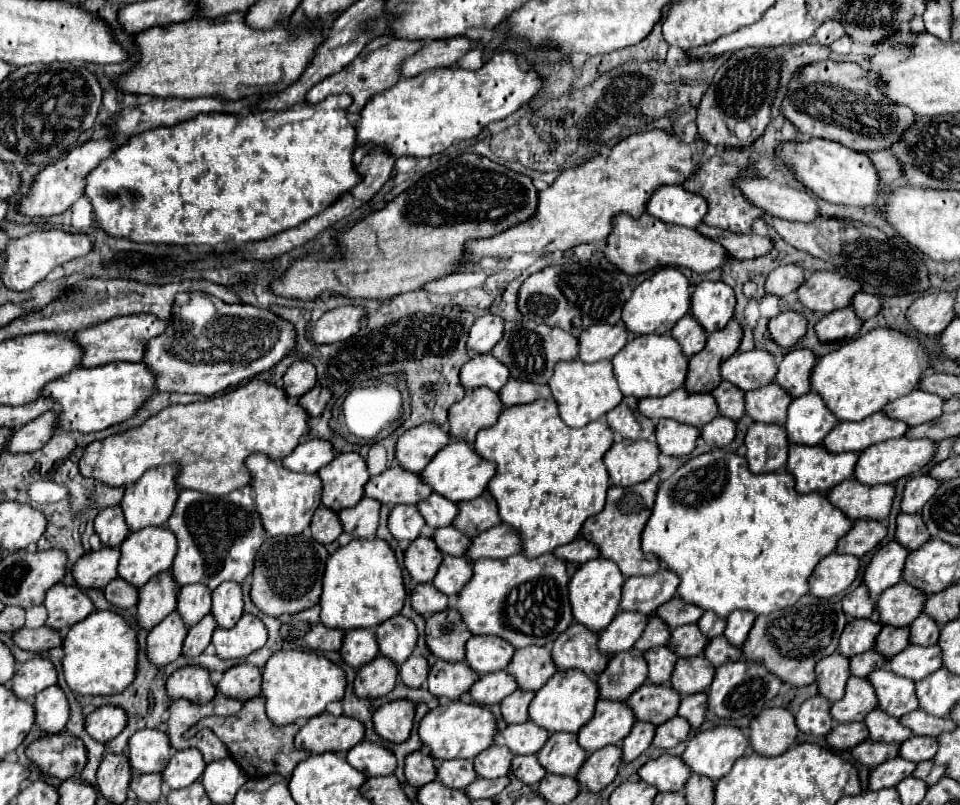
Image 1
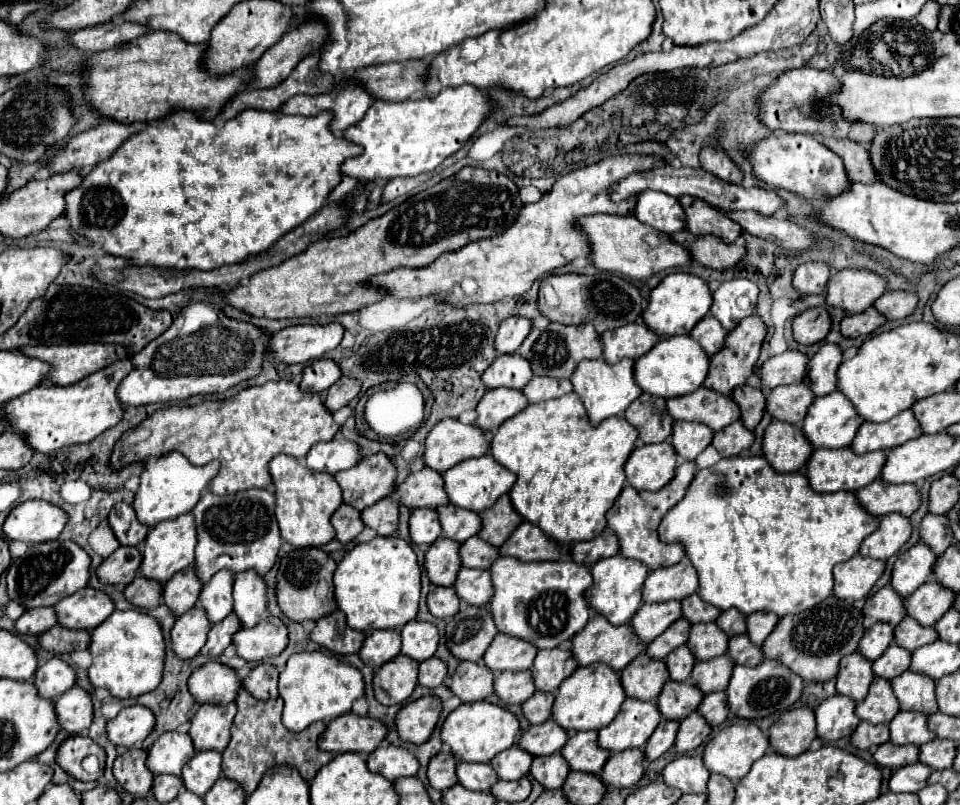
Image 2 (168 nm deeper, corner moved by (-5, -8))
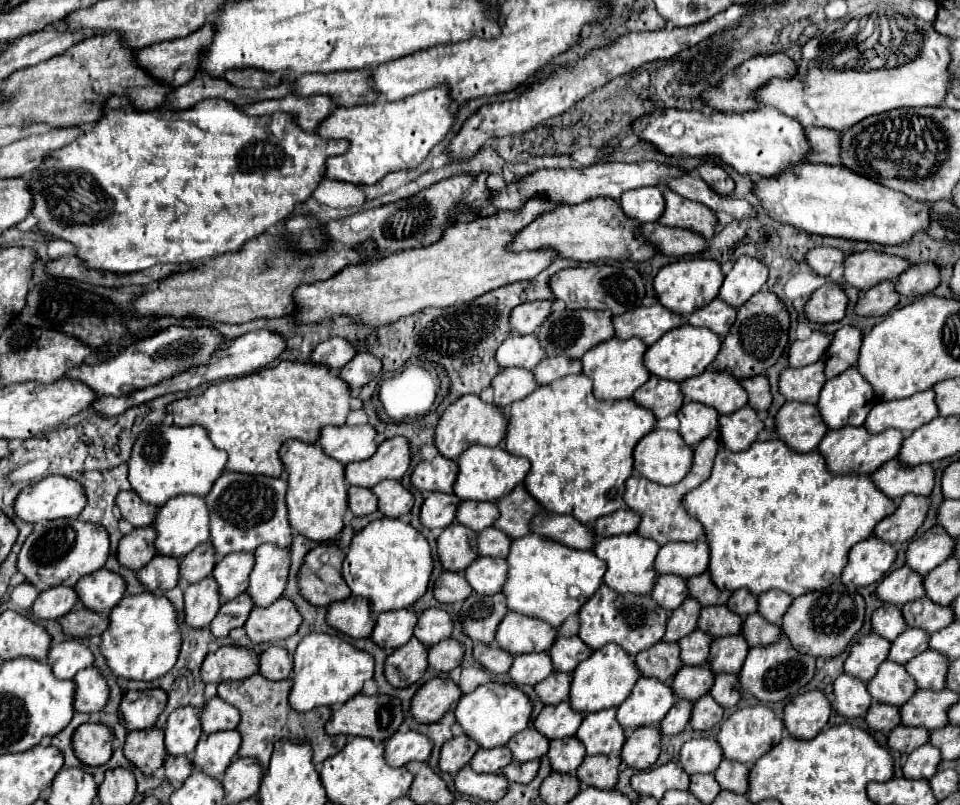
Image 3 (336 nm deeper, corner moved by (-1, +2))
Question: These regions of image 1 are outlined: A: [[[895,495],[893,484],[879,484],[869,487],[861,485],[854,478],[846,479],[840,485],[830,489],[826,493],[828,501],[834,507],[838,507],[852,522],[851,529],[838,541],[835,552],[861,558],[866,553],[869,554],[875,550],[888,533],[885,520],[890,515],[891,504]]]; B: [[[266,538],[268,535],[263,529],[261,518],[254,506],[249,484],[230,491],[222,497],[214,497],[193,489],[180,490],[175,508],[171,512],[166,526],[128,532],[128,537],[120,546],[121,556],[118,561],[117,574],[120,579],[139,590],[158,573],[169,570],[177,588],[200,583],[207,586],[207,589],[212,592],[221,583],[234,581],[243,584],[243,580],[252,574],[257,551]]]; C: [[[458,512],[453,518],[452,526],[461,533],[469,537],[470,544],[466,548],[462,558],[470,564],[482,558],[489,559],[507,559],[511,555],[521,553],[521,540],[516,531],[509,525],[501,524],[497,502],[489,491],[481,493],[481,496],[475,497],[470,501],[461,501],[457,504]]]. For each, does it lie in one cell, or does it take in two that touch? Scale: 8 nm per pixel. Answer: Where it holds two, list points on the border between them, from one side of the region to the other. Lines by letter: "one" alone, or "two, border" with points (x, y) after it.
A: two, border (852, 522), (858, 518), (870, 518), (884, 522)
B: two, border (165, 527), (176, 538), (176, 550), (169, 569)
C: two, border (500, 524), (495, 524), (487, 530), (483, 530), (470, 540)

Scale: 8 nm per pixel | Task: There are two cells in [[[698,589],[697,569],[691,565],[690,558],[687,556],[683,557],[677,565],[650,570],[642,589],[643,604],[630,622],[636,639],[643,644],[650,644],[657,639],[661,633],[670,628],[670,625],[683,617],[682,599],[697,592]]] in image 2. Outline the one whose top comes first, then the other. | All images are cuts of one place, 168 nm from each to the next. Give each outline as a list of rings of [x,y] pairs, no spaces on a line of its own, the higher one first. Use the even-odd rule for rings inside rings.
[[[683,557],[677,565],[650,570],[643,585],[643,602],[661,603],[680,601],[699,589],[697,569],[691,565],[690,558]]]
[[[680,601],[643,602],[631,619],[631,628],[640,643],[650,644],[683,617]]]

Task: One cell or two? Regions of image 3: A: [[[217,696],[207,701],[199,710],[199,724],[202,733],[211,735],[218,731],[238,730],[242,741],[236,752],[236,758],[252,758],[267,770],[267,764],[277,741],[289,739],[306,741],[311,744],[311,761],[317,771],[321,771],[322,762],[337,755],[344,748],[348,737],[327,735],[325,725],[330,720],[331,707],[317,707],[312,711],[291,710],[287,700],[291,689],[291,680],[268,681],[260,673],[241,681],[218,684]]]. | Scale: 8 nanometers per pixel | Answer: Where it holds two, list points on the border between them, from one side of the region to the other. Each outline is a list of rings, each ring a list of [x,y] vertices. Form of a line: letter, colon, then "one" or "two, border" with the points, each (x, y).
A: two, border (217, 696), (231, 704), (239, 712), (237, 729)

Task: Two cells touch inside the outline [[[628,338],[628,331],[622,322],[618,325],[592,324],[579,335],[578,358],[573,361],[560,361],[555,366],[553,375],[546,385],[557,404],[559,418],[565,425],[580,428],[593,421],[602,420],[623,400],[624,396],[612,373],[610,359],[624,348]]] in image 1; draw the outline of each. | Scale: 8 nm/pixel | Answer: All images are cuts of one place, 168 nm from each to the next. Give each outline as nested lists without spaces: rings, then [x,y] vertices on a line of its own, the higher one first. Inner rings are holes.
[[[622,322],[618,325],[591,325],[578,338],[578,359],[583,363],[610,360],[624,348],[629,338]]]
[[[578,358],[573,361],[560,361],[546,385],[557,404],[559,418],[565,425],[572,428],[580,428],[593,421],[604,419],[605,415],[624,397],[612,373],[610,360],[590,364],[583,363]]]

